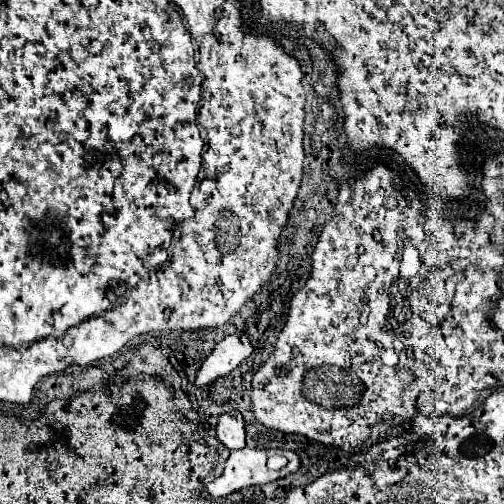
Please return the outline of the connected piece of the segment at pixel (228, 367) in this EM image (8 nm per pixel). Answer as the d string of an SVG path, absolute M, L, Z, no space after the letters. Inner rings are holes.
M247 333L227 335L223 341L219 341L215 345L215 349L201 363L195 385L209 385L219 377L229 375L251 353L253 353L253 345L251 345ZM239 351L245 351L245 355L241 355Z

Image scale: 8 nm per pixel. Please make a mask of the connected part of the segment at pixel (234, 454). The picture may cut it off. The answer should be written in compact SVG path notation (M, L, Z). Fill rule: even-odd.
M245 447L245 449L241 449L241 451L231 451L223 475L217 477L217 479L213 479L213 481L207 485L209 497L213 497L213 499L227 497L227 495L231 495L231 493L235 493L235 491L239 491L239 489L245 489L245 487L251 487L251 485L271 483L271 481L283 479L283 477L289 475L289 473L295 473L295 471L301 467L299 457L291 450L283 450L282 454L276 450L252 449L249 447ZM280 469L281 471L278 471Z

